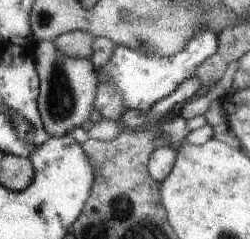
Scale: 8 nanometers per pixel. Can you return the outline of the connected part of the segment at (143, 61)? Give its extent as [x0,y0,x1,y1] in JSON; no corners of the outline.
[103,22,218,111]

